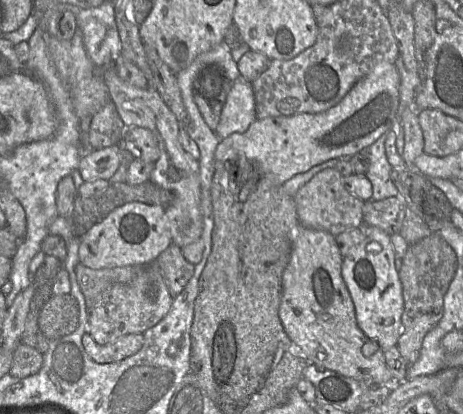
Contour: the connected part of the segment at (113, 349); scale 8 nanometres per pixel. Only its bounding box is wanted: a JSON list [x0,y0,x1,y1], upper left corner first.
[82,332,144,364]

